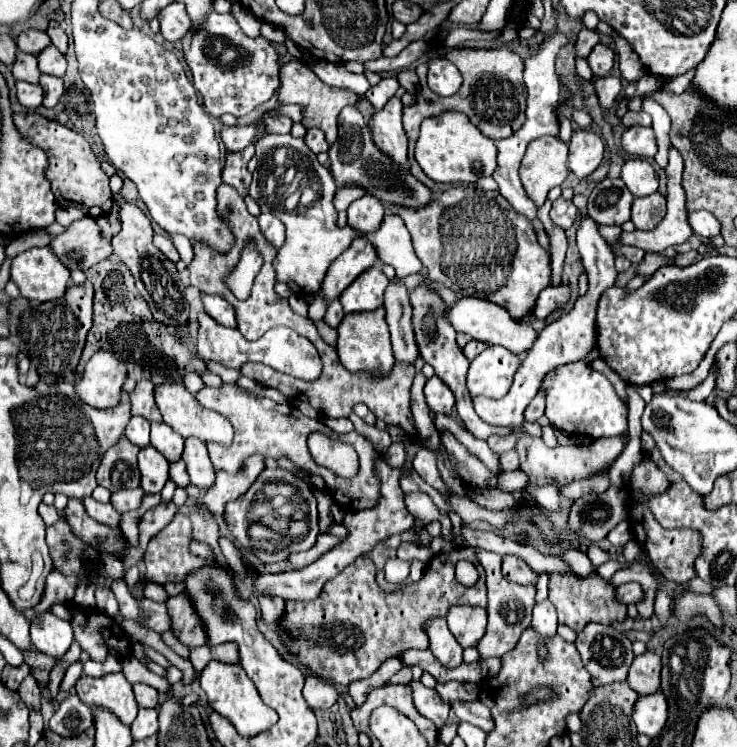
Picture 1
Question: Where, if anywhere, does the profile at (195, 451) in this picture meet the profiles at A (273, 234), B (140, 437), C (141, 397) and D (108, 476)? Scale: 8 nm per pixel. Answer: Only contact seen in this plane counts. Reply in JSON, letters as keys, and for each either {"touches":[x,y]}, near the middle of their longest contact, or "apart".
{"A":"apart","B":"apart","C":"apart","D":"apart"}

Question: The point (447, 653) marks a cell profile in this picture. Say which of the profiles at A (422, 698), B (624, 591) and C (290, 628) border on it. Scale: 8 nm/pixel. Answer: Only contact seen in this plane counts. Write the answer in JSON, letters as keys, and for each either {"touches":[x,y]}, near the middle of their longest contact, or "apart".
{"A":"apart","B":"apart","C":{"touches":[426,632]}}

